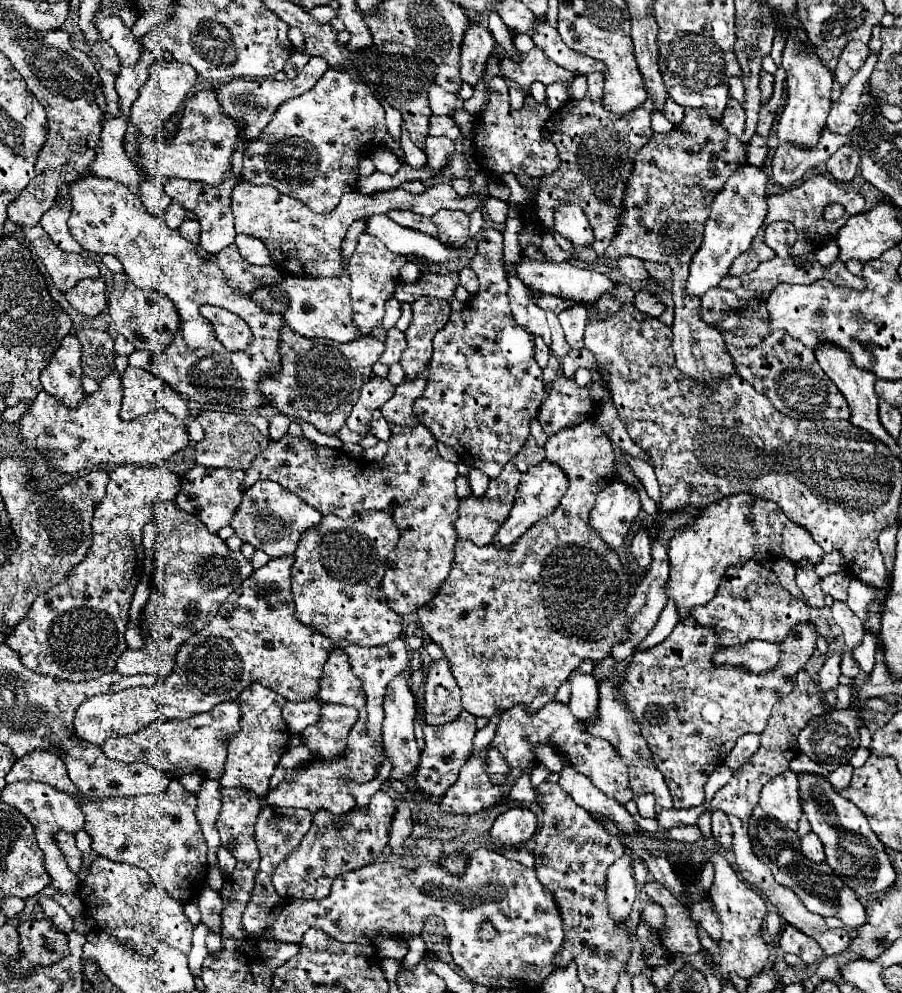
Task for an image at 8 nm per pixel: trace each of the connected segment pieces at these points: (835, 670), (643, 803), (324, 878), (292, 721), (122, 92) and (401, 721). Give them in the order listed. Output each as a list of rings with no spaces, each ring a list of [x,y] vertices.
[[[831,654],[825,660],[825,664],[823,664],[821,672],[819,672],[819,686],[821,686],[823,692],[839,686],[839,674],[841,674],[839,664],[841,664],[841,654]]]
[[[643,794],[637,798],[637,808],[641,818],[653,818],[655,816],[655,798],[651,794]]]
[[[377,792],[371,798],[369,808],[365,808],[365,810],[353,808],[351,812],[347,812],[345,818],[349,820],[349,824],[339,830],[335,828],[335,822],[341,816],[329,814],[325,810],[319,810],[317,814],[313,814],[311,830],[299,842],[295,852],[291,852],[275,868],[273,884],[275,884],[277,894],[287,902],[299,900],[299,898],[303,898],[303,900],[325,898],[331,892],[331,882],[335,880],[335,876],[339,876],[343,872],[351,872],[355,868],[369,866],[381,856],[383,848],[389,842],[391,822],[393,822],[395,814],[397,814],[397,804],[385,792]]]
[[[317,698],[303,700],[303,702],[287,700],[283,704],[281,712],[283,712],[283,720],[287,722],[291,732],[303,732],[303,728],[321,720],[321,704]]]
[[[143,46],[143,56],[139,56],[139,64],[137,64],[135,68],[121,66],[121,74],[117,76],[115,90],[117,90],[117,94],[119,94],[119,108],[121,108],[121,114],[123,114],[123,116],[129,116],[131,104],[133,104],[135,98],[137,98],[139,86],[147,81],[149,68],[151,68],[153,62],[155,62],[155,58],[153,58],[151,52]]]
[[[397,676],[389,686],[387,686],[387,694],[385,694],[385,720],[383,720],[383,742],[387,744],[387,752],[385,758],[391,762],[391,774],[389,780],[403,780],[405,776],[413,774],[417,764],[419,764],[419,746],[415,742],[413,736],[413,720],[415,720],[415,696],[411,694],[405,676]]]

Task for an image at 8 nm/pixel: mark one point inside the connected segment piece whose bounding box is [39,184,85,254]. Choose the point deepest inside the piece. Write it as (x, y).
(54, 222)

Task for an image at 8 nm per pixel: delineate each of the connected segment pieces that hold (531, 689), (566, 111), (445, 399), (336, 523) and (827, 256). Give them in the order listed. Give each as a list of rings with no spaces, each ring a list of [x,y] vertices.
[[[585,420],[581,422],[577,428],[573,430],[563,430],[563,432],[557,432],[555,436],[551,436],[545,444],[545,450],[547,450],[547,460],[555,462],[561,466],[561,470],[567,474],[569,478],[569,488],[565,492],[565,496],[561,498],[561,504],[557,506],[557,510],[547,516],[547,518],[541,518],[531,530],[527,530],[513,546],[511,546],[511,552],[509,548],[505,550],[499,550],[495,548],[493,544],[489,546],[475,546],[471,544],[471,540],[457,540],[455,544],[455,560],[451,564],[451,572],[441,588],[441,592],[435,596],[435,600],[429,600],[423,608],[417,610],[417,622],[421,624],[421,628],[429,634],[429,638],[445,652],[445,658],[449,660],[449,668],[451,668],[451,674],[455,676],[459,688],[461,688],[461,696],[463,696],[463,708],[467,712],[471,712],[473,716],[493,716],[495,710],[507,710],[507,708],[513,708],[517,704],[523,704],[527,706],[527,710],[531,712],[539,712],[539,708],[543,708],[547,702],[551,702],[555,698],[555,692],[557,688],[569,678],[569,674],[585,660],[591,660],[591,662],[597,662],[597,660],[603,660],[611,654],[611,648],[613,644],[617,644],[619,640],[625,638],[627,630],[625,630],[625,608],[629,604],[629,598],[633,594],[633,584],[631,584],[631,576],[627,572],[627,564],[623,564],[623,560],[617,556],[615,550],[607,548],[607,544],[603,544],[601,536],[587,524],[589,522],[589,510],[591,506],[595,504],[595,496],[607,486],[611,484],[613,480],[613,460],[615,460],[615,450],[611,446],[611,440],[609,436],[601,430],[601,426],[593,420]]]
[[[589,74],[587,94],[583,100],[569,100],[553,112],[543,126],[543,136],[551,140],[561,158],[561,166],[549,178],[543,178],[541,192],[537,194],[537,216],[543,226],[553,228],[553,212],[559,204],[577,204],[583,208],[593,232],[593,250],[603,258],[607,246],[615,236],[615,228],[621,222],[623,192],[631,174],[635,156],[643,144],[647,144],[651,130],[651,100],[631,114],[611,114],[601,106],[603,76]]]
[[[487,228],[477,236],[477,254],[471,260],[471,270],[479,280],[479,294],[467,302],[463,312],[453,312],[447,326],[433,338],[433,358],[427,386],[419,400],[413,404],[419,422],[435,436],[437,442],[453,446],[459,460],[485,472],[489,478],[497,478],[507,462],[515,458],[529,436],[529,424],[545,400],[543,374],[533,358],[533,336],[515,324],[509,310],[508,275],[503,268],[503,234],[495,228]]]
[[[367,510],[363,514],[355,514],[349,520],[337,516],[323,516],[323,520],[309,528],[295,550],[295,564],[291,570],[293,580],[293,598],[295,598],[295,618],[331,638],[339,648],[347,644],[359,646],[381,646],[403,634],[403,618],[395,614],[385,598],[381,588],[381,578],[385,572],[387,554],[397,546],[399,528],[391,520],[389,512],[383,510]]]
[[[834,239],[823,241],[818,247],[815,256],[817,260],[821,262],[822,266],[831,265],[836,259],[838,259],[839,248]]]

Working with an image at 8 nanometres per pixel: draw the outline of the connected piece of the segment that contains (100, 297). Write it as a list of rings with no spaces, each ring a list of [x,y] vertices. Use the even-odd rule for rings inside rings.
[[[85,278],[65,294],[67,302],[85,316],[99,316],[105,308],[105,282],[101,278]]]

